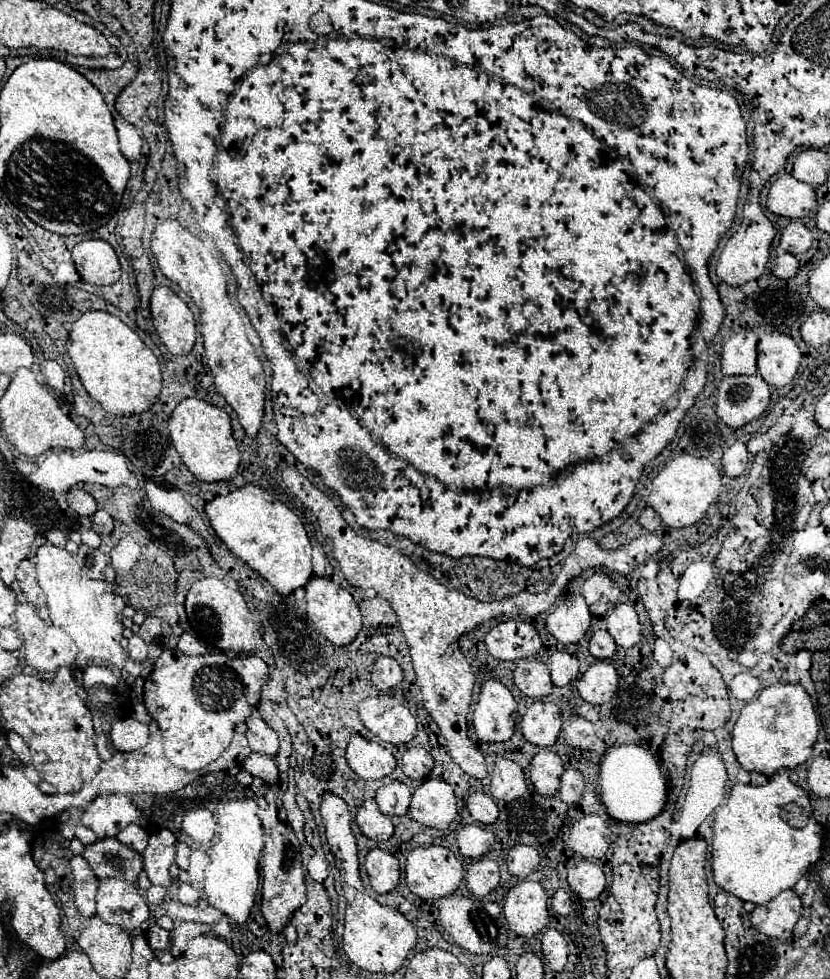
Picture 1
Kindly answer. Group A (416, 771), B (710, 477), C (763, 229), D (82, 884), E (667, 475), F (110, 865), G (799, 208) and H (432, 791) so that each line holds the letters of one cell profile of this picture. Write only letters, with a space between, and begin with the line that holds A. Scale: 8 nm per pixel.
A
B E
C
D
F
G
H

